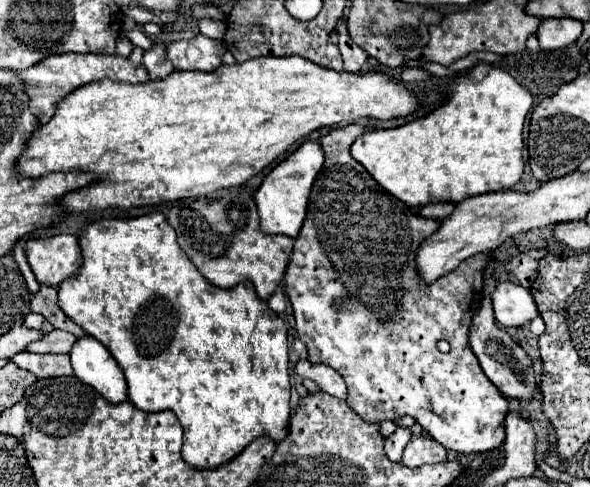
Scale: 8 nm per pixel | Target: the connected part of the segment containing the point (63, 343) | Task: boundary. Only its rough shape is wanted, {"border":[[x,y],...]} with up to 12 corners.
{"border":[[51,330],[25,350],[67,354],[77,338],[65,330]]}

